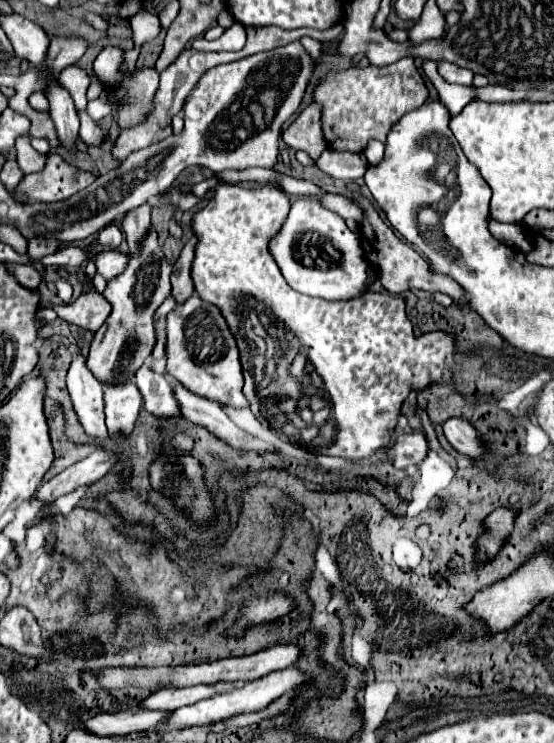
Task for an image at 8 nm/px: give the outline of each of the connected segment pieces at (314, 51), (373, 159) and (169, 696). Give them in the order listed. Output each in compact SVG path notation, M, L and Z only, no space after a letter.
M301 37L299 41L311 53L311 57L315 57L315 61L319 61L319 57L321 57L321 45L319 45L319 41L315 41L311 37Z
M371 139L365 147L365 155L367 155L367 161L369 165L377 165L381 159L383 159L383 143L377 141L377 139Z
M193 685L193 687L165 687L153 695L149 695L145 701L141 701L139 707L145 709L179 709L183 705L193 705L201 699L209 699L217 695L215 685Z

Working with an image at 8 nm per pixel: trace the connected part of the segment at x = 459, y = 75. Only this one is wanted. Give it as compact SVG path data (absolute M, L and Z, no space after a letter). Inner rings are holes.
M441 63L439 65L439 75L447 81L447 83L461 83L461 85L471 85L473 83L473 73L463 69L463 67L457 67L453 63Z

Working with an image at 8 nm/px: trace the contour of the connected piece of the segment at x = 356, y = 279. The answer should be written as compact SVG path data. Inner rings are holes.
M313 197L293 201L283 227L269 241L269 251L287 283L299 293L337 301L357 297L365 289L369 265L363 257L359 235L351 233L337 213L325 209Z

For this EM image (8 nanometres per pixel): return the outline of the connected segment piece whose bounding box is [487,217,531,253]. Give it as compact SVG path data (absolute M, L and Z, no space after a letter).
M487 217L487 225L493 237L497 237L501 243L511 245L517 251L527 253L527 249L531 247L531 241L527 237L527 231L521 225L515 223L499 223L493 217Z

